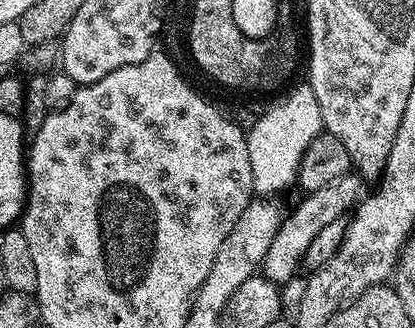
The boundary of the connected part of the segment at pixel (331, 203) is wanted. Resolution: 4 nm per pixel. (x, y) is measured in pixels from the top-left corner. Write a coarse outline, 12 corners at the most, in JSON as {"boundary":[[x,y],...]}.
{"boundary":[[358,175],[306,193],[284,215],[261,265],[280,286],[329,222],[359,203]]}

